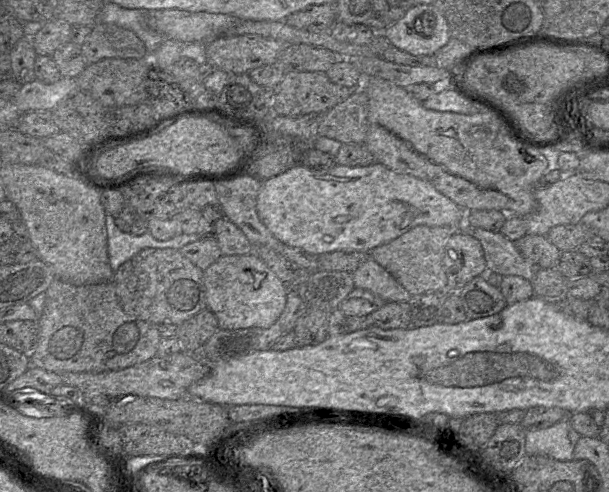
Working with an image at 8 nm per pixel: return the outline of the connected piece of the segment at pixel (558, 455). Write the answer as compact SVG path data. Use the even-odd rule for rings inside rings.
M569 415L550 427L526 430L526 454L547 455L560 461L573 460L574 445L569 440L569 430Z

